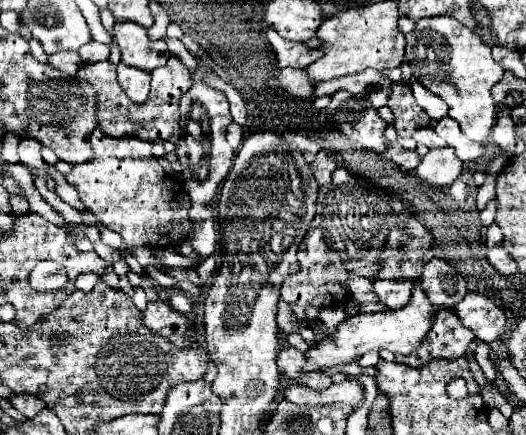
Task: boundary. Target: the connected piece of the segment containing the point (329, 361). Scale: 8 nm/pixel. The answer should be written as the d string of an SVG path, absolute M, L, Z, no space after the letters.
M413 281L413 291L409 303L399 311L385 311L385 313L369 313L369 315L355 315L343 321L337 331L323 343L319 343L315 349L309 349L307 363L303 371L323 371L333 365L353 363L357 353L363 355L371 349L389 349L395 355L409 355L423 343L427 333L431 331L431 321L435 319L435 309L429 303L425 291L419 287L419 281Z

